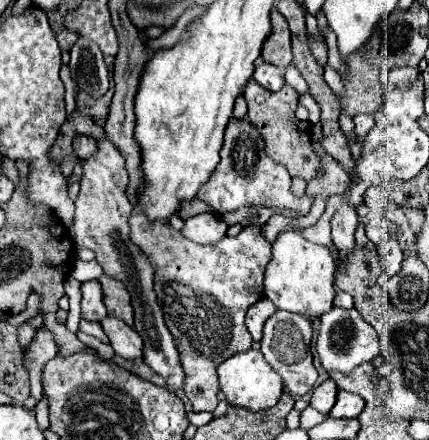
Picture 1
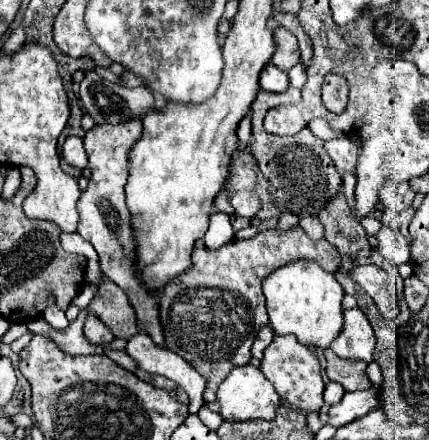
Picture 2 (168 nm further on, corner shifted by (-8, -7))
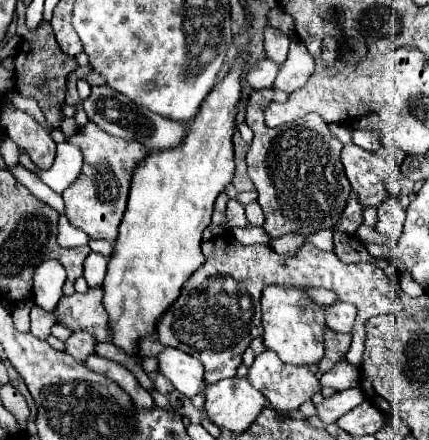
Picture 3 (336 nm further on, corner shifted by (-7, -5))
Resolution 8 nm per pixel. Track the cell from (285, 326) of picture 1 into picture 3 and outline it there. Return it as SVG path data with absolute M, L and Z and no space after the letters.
M265 350L263 354L259 354L255 358L255 362L251 364L249 368L249 374L247 374L249 382L267 398L267 402L281 414L285 416L287 412L291 410L297 410L303 402L311 400L315 392L321 392L321 384L319 380L315 378L315 374L309 370L309 366L291 366L291 364L285 364L275 352L271 350Z

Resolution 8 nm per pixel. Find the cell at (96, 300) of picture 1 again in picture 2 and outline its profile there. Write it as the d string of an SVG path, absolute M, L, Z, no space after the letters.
M88 316L86 324L84 324L84 336L90 344L110 344L114 340L112 332L96 318L96 316Z

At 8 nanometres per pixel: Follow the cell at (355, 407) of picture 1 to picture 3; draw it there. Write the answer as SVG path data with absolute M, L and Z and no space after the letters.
M359 388L335 392L331 398L323 400L321 406L317 406L317 416L319 416L325 424L333 424L333 422L337 422L343 414L347 414L349 410L353 410L355 406L359 406L363 400L365 400L365 396L363 396L363 392L361 392Z

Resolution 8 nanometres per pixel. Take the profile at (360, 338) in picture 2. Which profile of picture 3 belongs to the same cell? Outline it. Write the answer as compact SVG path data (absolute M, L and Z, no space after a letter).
M335 302L327 308L327 326L335 332L351 334L357 318L357 308L347 302Z

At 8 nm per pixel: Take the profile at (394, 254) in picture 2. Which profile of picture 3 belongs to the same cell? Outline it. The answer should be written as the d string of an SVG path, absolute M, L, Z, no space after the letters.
M389 196L389 198L377 208L377 212L379 212L379 220L377 220L375 230L377 230L381 236L397 242L399 236L403 234L403 220L405 220L405 212L403 212L399 200L397 200L395 196Z

